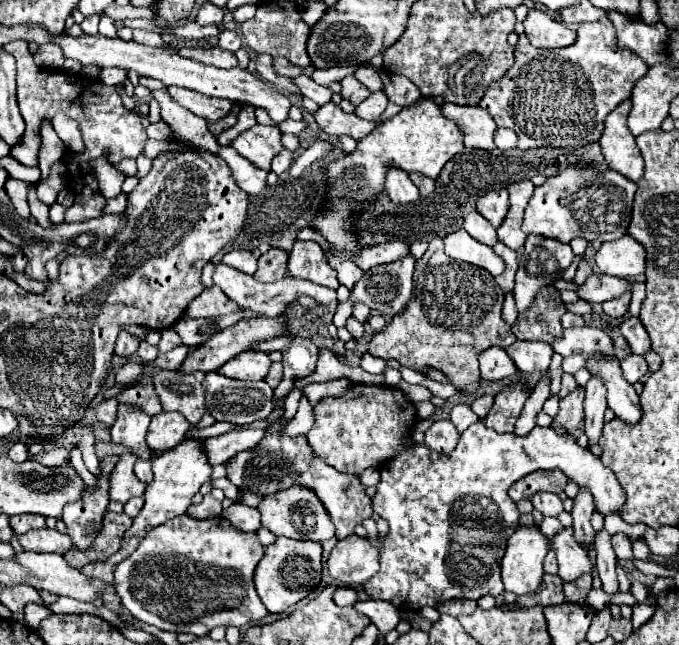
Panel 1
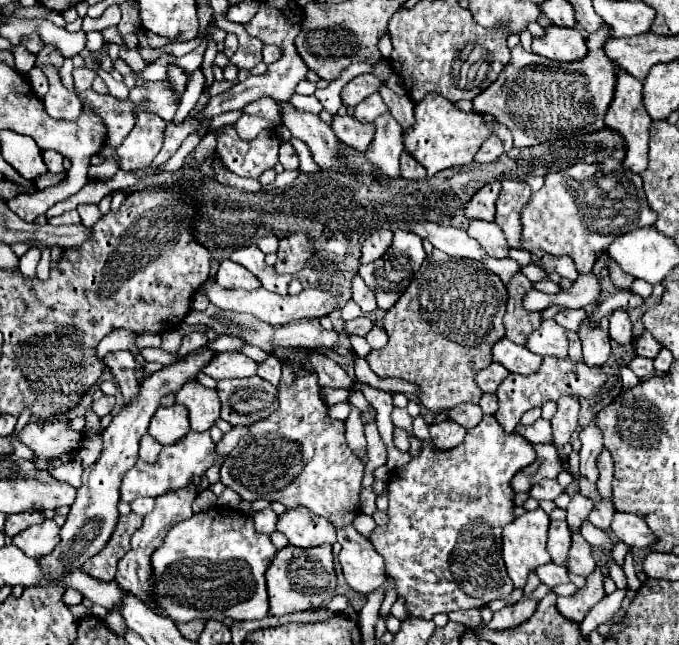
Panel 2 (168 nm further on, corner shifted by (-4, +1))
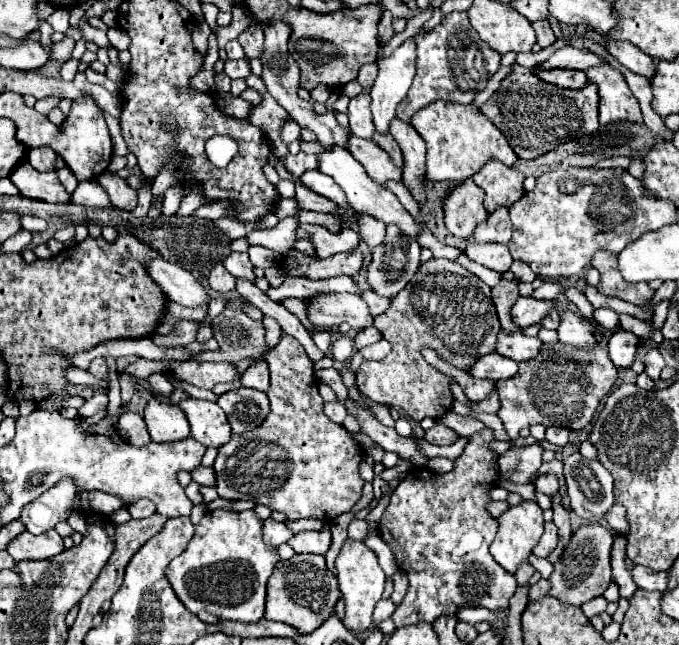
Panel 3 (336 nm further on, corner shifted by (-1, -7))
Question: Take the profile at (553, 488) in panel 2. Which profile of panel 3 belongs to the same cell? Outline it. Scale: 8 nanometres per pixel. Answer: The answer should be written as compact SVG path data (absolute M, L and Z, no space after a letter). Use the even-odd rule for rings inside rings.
M543 474L537 478L535 482L535 488L547 496L553 496L557 490L559 490L559 484L557 484L557 476L555 474Z

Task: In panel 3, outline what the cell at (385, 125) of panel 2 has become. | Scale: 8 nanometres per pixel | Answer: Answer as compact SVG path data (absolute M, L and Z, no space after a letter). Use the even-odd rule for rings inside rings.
M415 36L407 38L391 56L377 60L379 76L371 88L371 112L377 132L387 132L397 104L409 92L415 76Z

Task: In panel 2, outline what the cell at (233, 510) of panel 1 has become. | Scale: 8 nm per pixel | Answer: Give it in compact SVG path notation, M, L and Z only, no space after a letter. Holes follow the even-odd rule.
M266 508L266 510L260 510L260 512L254 512L252 514L252 520L254 520L254 526L258 532L264 532L264 534L272 534L276 530L276 514L274 510Z

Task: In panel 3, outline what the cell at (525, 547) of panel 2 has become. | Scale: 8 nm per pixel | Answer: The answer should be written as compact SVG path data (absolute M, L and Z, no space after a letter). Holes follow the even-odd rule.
M521 500L495 520L499 532L491 544L491 554L507 572L515 572L543 534L543 510L533 500Z

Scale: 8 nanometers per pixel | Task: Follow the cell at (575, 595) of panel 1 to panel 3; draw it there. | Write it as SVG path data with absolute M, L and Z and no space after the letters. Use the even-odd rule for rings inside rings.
M555 494L551 498L551 508L553 508L553 524L559 528L559 540L557 540L557 546L555 546L555 552L551 552L547 556L549 562L555 562L559 560L559 556L563 554L563 548L567 546L567 540L571 538L571 522L569 522L569 512L565 510L563 502L561 502L561 496Z

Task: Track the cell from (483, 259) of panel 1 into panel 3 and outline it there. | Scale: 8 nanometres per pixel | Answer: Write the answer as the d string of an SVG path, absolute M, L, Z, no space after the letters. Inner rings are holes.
M343 148L325 150L325 152L319 156L319 170L321 170L323 174L331 176L331 178L343 188L343 192L347 194L351 206L353 206L357 212L367 212L367 214L371 214L371 216L383 220L385 224L391 224L391 222L393 222L393 224L399 224L399 228L401 228L407 236L411 236L413 240L417 240L417 234L419 234L417 222L409 216L409 212L399 204L399 200L397 200L387 188L383 188L381 184L375 184L375 182L367 176L365 168L359 166L357 160L355 160L347 150L343 150Z

